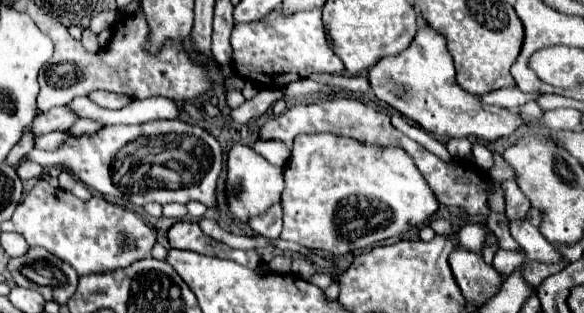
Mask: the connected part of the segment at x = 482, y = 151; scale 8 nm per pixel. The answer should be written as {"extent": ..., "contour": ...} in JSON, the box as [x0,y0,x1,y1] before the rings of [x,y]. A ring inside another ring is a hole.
{"extent":[469,138,495,170],"contour":[[[469,138],[469,140],[473,142],[473,156],[475,156],[475,162],[477,162],[483,170],[491,170],[491,168],[495,166],[493,154],[491,154],[483,144],[479,144],[477,138]]]}

